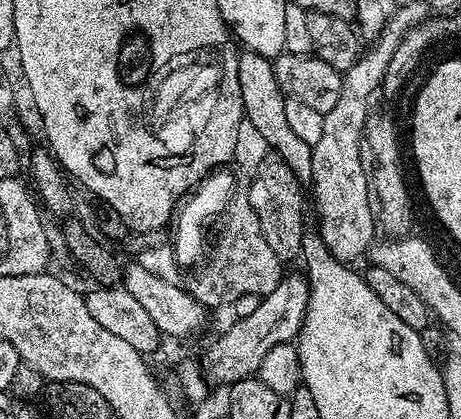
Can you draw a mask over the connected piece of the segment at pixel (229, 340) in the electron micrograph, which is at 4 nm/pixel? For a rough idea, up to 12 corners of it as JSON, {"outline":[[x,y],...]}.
{"outline":[[303,273],[281,277],[255,312],[204,354],[209,383],[251,378],[274,344],[299,335]]}

